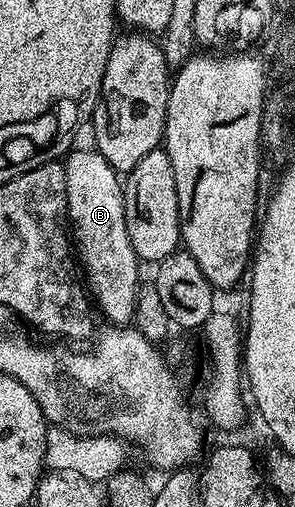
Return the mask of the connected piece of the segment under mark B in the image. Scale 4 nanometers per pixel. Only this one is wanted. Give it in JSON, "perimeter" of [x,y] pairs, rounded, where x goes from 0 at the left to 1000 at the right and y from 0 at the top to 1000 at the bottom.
{"perimeter":[[[329,294],[264,298],[220,308],[224,422],[244,458],[244,487],[285,544],[288,564],[315,596],[386,641],[444,635],[468,606],[468,501],[434,475],[434,444],[420,436],[420,361],[403,339],[353,318]]]}

